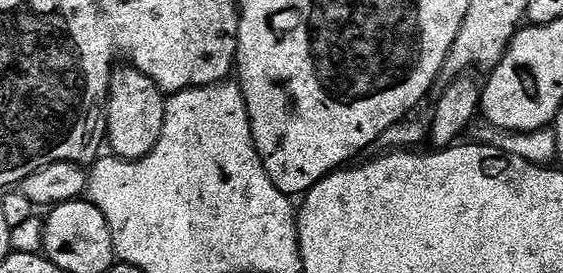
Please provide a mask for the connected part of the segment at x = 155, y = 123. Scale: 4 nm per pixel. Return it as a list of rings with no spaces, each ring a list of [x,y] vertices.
[[[116,65],[112,68],[110,85],[108,86],[108,101],[104,108],[104,125],[106,128],[107,146],[112,146],[111,154],[118,159],[141,159],[158,145],[158,137],[162,137],[162,121],[164,120],[165,92],[146,73],[127,65]]]

